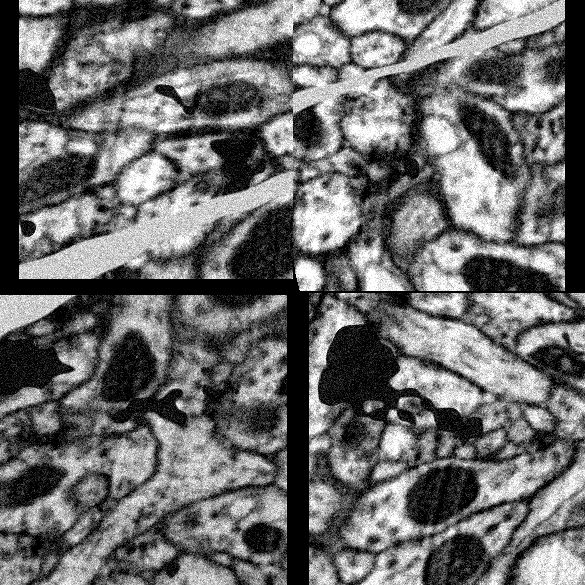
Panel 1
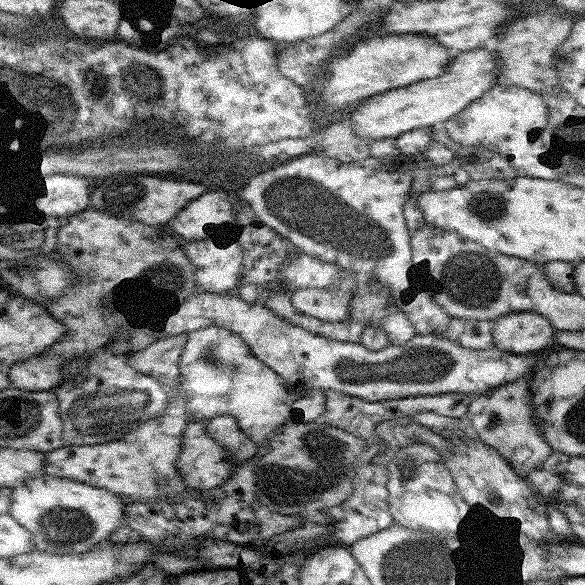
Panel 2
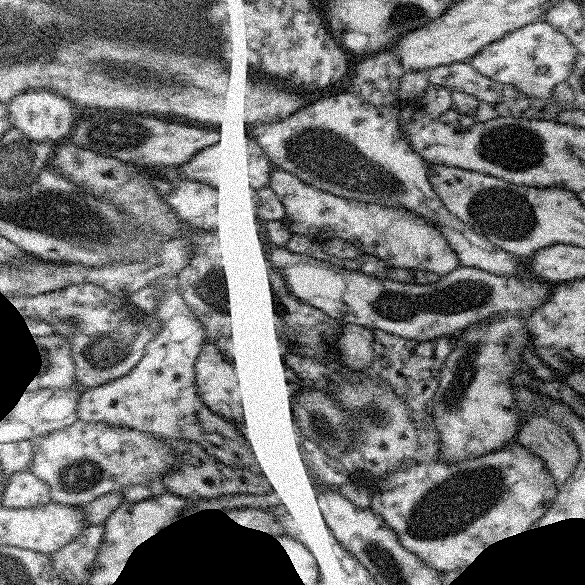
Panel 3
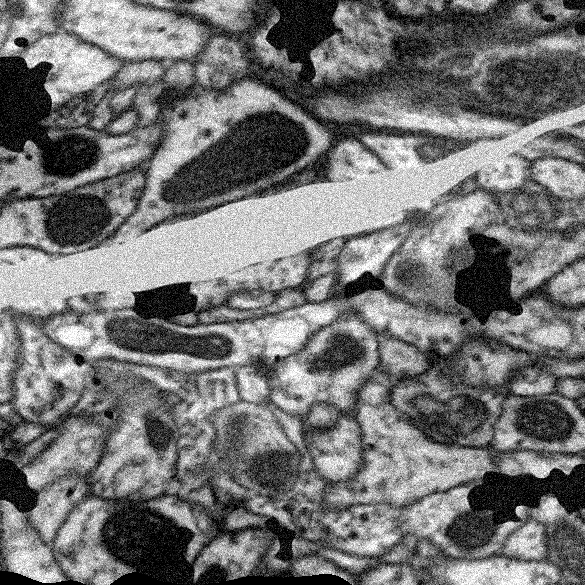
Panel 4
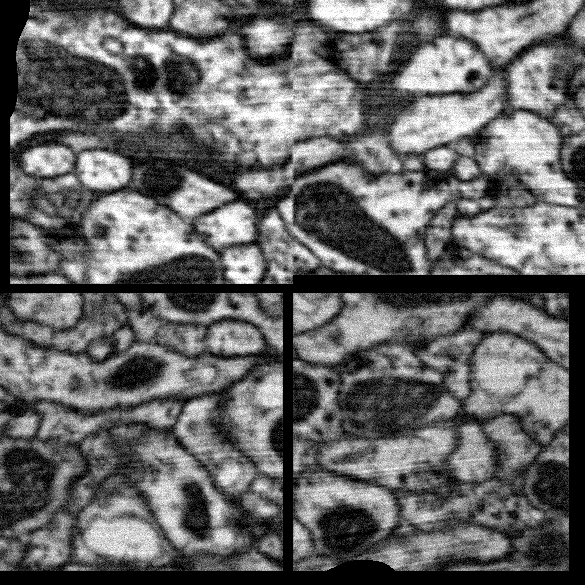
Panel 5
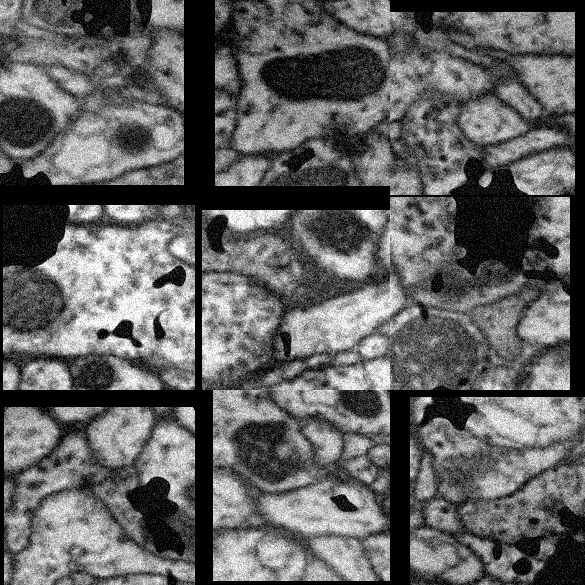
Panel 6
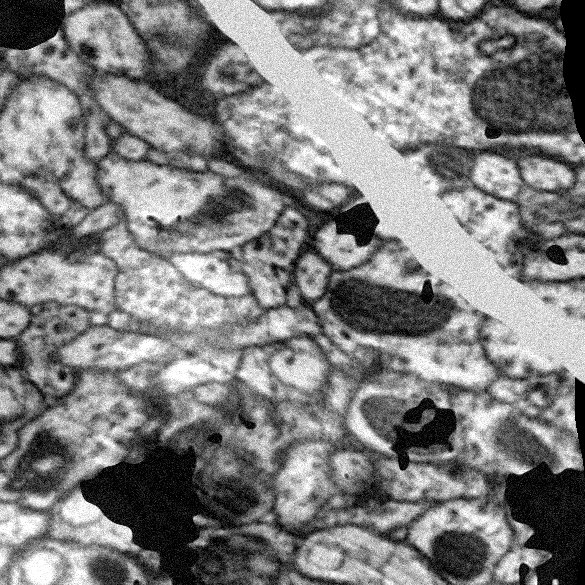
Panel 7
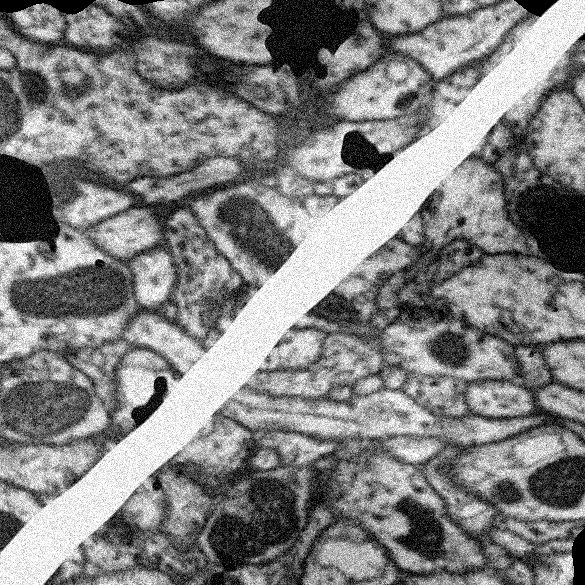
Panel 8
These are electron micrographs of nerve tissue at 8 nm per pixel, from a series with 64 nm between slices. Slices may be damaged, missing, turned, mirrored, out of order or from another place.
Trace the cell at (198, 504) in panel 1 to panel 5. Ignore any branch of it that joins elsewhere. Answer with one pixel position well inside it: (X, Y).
(348, 519)

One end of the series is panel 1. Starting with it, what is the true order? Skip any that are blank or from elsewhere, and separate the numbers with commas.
1, 3, 4, 2, 5, 8, 7, 6

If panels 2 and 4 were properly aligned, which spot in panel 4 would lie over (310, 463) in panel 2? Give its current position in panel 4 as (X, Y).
(250, 442)

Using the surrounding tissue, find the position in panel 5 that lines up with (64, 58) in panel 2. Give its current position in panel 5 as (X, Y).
(116, 45)

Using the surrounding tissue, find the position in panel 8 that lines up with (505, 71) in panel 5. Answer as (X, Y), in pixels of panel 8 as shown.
(441, 88)

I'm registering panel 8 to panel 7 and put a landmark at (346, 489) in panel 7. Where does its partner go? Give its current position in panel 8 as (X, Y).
(139, 525)

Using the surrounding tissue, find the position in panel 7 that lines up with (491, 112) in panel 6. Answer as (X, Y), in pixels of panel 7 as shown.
(0, 309)

